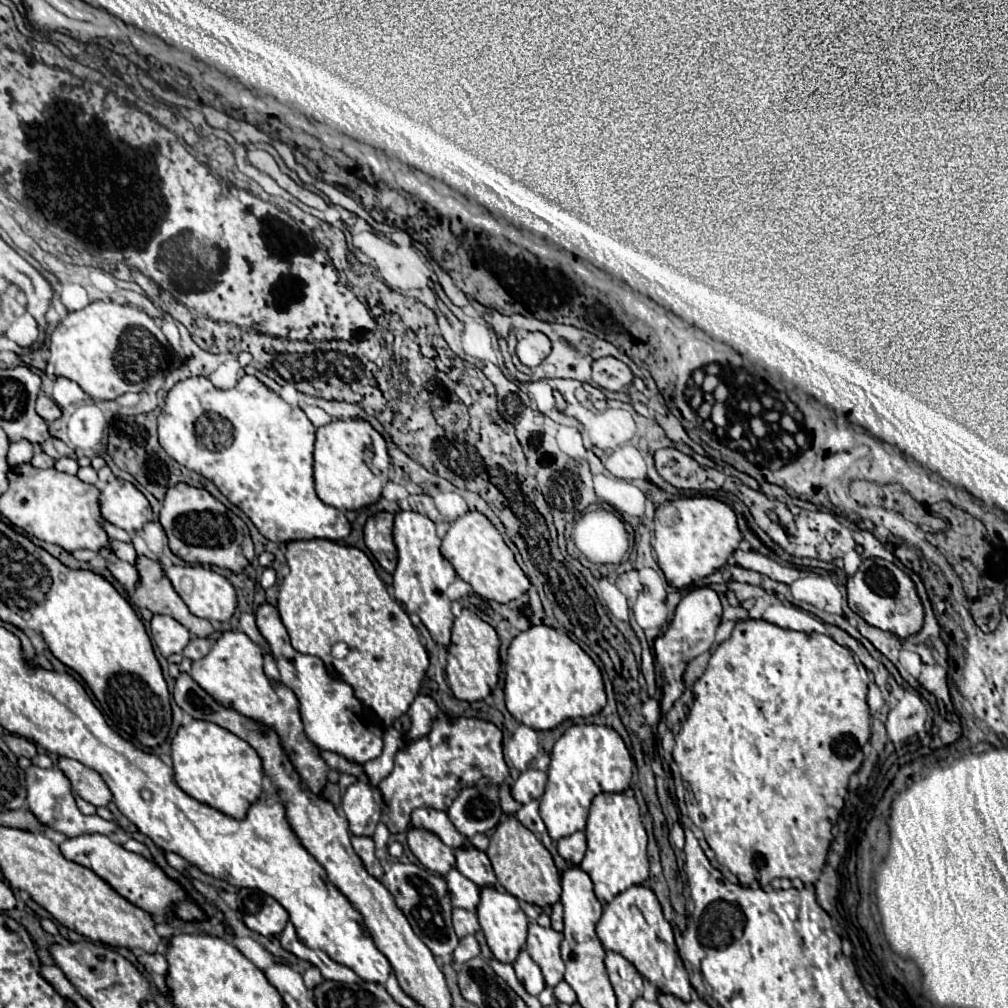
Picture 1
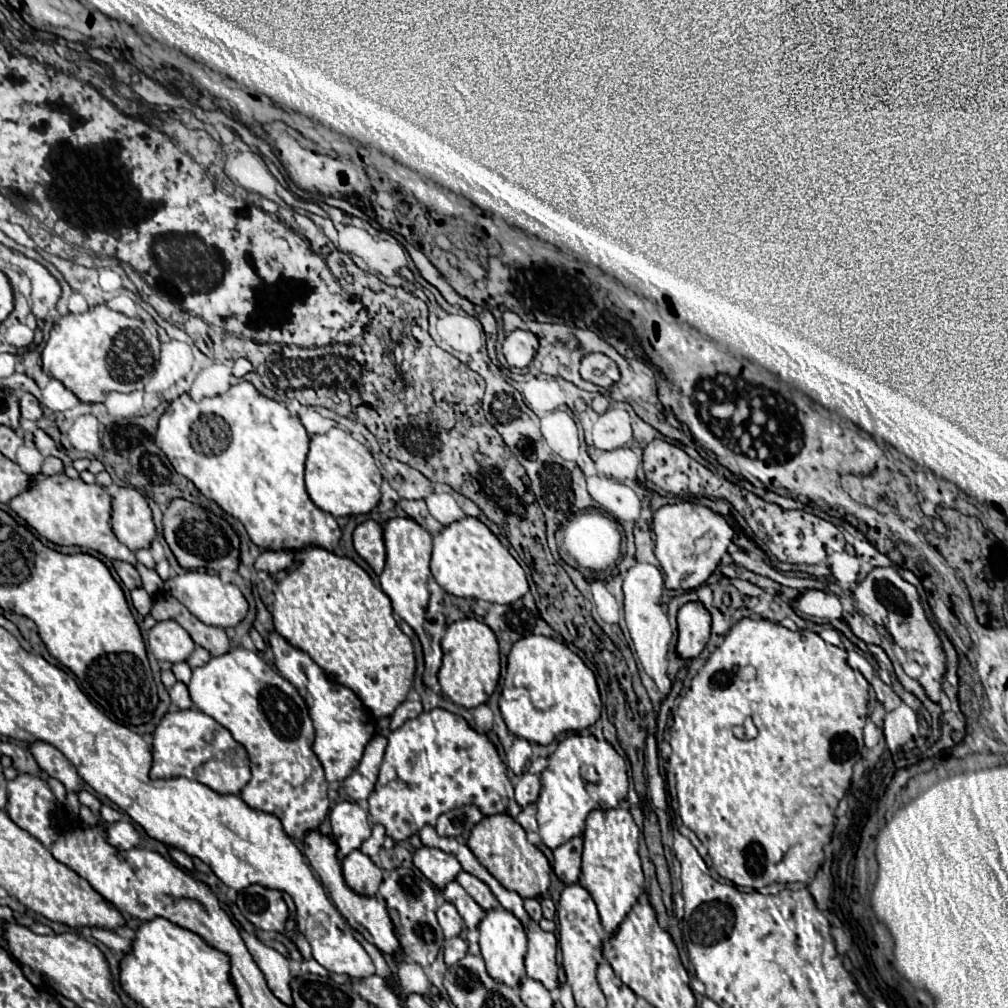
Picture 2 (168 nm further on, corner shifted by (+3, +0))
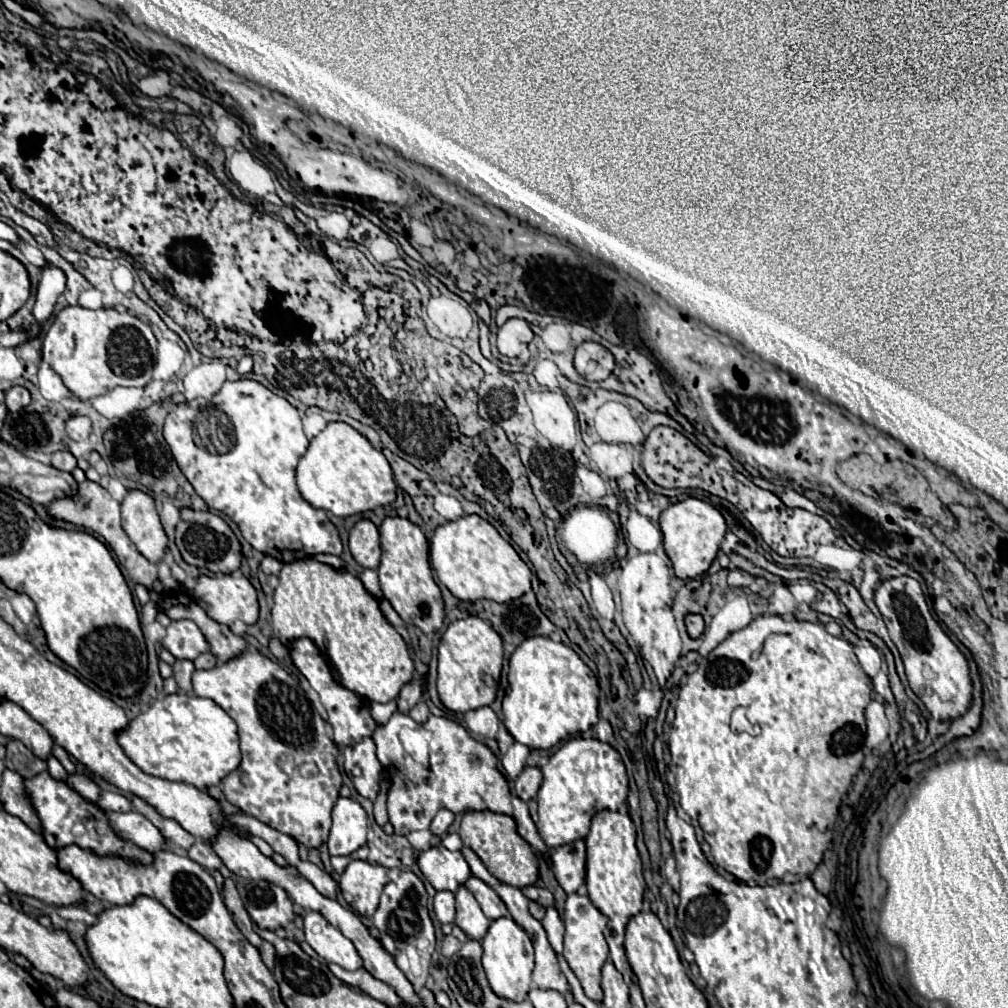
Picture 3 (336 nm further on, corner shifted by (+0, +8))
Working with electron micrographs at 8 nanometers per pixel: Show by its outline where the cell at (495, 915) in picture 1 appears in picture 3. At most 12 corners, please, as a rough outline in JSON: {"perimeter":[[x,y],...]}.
{"perimeter":[[511,916],[491,922],[483,968],[515,1002],[531,988],[533,944]]}

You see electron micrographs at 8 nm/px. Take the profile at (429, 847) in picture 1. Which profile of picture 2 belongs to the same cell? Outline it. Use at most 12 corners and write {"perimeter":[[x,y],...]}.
{"perimeter":[[418,848],[414,866],[438,888],[456,880],[460,862],[440,848]]}

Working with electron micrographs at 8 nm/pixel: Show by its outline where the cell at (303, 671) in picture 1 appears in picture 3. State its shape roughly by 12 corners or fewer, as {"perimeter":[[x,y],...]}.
{"perimeter":[[309,638],[291,642],[293,664],[319,694],[333,740],[355,746],[377,728],[365,700],[333,680]]}

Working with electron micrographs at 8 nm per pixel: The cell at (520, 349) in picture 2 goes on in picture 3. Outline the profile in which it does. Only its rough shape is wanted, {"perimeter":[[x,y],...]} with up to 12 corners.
{"perimeter":[[511,318],[499,328],[497,348],[517,358],[533,340],[525,320]]}

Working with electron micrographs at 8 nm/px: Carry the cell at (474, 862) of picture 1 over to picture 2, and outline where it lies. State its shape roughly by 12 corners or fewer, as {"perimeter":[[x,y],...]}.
{"perimeter":[[468,872],[458,874],[458,884],[482,910],[498,908],[490,888]]}

